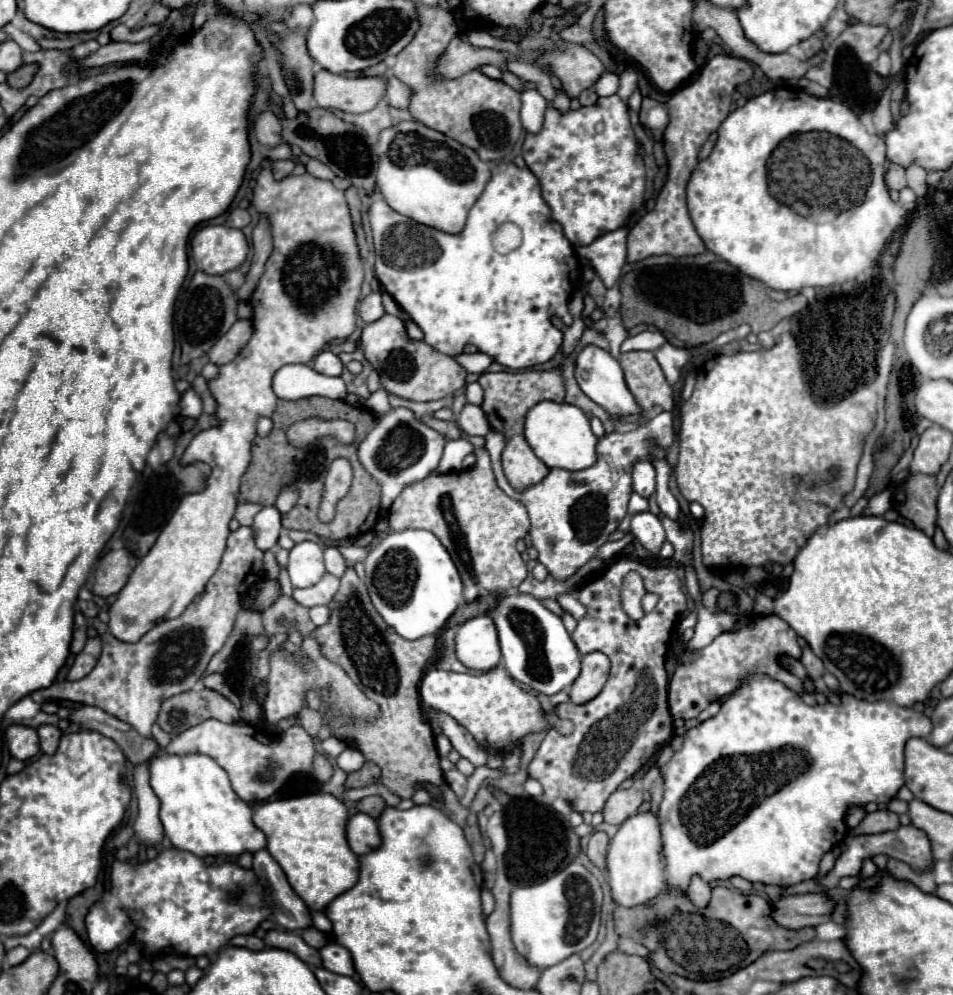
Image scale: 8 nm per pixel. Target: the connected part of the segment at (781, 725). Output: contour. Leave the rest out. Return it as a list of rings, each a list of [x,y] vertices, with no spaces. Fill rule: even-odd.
[[[750,677],[742,687],[738,687],[728,701],[722,703],[720,711],[702,721],[698,727],[692,727],[682,743],[682,749],[672,755],[672,759],[662,765],[664,775],[664,799],[660,803],[660,821],[662,821],[662,849],[666,863],[666,885],[678,885],[678,889],[686,889],[692,875],[700,875],[704,881],[714,879],[730,879],[738,875],[746,881],[760,881],[766,885],[794,885],[806,879],[814,879],[818,875],[820,859],[826,851],[832,851],[836,845],[844,841],[848,835],[848,827],[844,823],[844,815],[854,805],[878,803],[884,805],[896,797],[898,789],[904,785],[904,745],[910,737],[926,737],[932,731],[932,721],[924,713],[914,711],[912,707],[900,707],[894,701],[862,701],[854,695],[842,693],[840,703],[824,703],[824,705],[806,705],[798,693],[786,689],[778,681],[770,681],[770,677]]]

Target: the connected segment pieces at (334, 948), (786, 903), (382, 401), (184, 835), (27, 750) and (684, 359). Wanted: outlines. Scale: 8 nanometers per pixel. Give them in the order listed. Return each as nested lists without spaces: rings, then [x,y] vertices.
[[[328,943],[320,949],[322,953],[322,965],[338,975],[354,975],[354,965],[350,951],[338,943]]]
[[[788,895],[772,903],[770,917],[786,929],[818,927],[830,919],[834,905],[824,895]]]
[[[378,389],[376,393],[372,393],[366,401],[364,401],[364,407],[370,409],[374,415],[382,417],[386,413],[390,413],[390,403],[388,403],[388,393],[384,389]]]
[[[168,755],[152,757],[150,787],[160,799],[160,821],[166,837],[176,849],[204,855],[238,857],[244,851],[256,853],[266,847],[266,835],[254,827],[252,811],[230,787],[226,771],[208,755]]]
[[[10,725],[6,729],[4,737],[6,737],[6,743],[8,743],[8,749],[10,749],[12,757],[16,757],[20,761],[28,761],[28,759],[32,759],[40,751],[38,733],[32,727]]]
[[[670,343],[662,345],[662,349],[656,349],[654,351],[664,375],[666,375],[666,381],[670,385],[674,385],[678,379],[680,379],[680,373],[684,369],[684,365],[690,361],[690,351],[688,349],[680,349],[680,347],[674,347]]]

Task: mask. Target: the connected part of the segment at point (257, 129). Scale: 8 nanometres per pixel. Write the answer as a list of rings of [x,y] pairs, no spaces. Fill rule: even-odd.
[[[264,109],[258,113],[258,117],[254,121],[254,135],[256,135],[258,143],[262,143],[264,147],[274,147],[280,143],[278,117],[270,109]]]

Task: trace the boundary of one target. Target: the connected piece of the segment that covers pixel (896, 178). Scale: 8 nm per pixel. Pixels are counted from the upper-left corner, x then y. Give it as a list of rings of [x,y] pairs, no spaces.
[[[890,165],[890,169],[886,171],[886,187],[888,187],[888,189],[896,189],[896,191],[900,191],[902,187],[906,187],[904,167],[900,167],[900,165]]]

